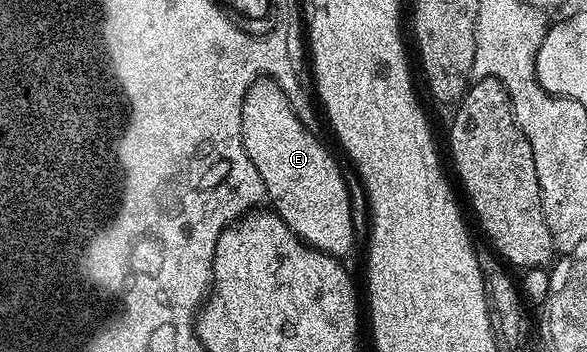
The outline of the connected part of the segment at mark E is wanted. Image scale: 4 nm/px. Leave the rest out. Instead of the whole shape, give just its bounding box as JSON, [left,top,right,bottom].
[242,79,354,258]

